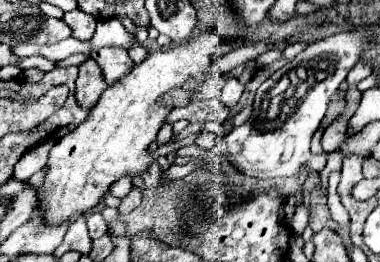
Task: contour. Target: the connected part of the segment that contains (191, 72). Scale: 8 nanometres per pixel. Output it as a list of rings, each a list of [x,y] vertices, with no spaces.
[[[200,31],[192,35],[188,41],[180,45],[162,47],[152,51],[140,65],[122,77],[114,85],[110,85],[88,119],[78,125],[72,133],[64,135],[50,151],[46,167],[46,177],[42,187],[38,187],[40,197],[40,217],[46,225],[56,227],[66,221],[72,221],[82,215],[82,211],[92,209],[104,193],[108,193],[110,185],[120,177],[134,177],[144,173],[152,161],[159,156],[175,153],[181,147],[194,144],[200,133],[192,134],[182,141],[160,146],[156,151],[148,153],[148,145],[156,141],[158,129],[166,121],[172,107],[160,105],[160,97],[170,89],[180,89],[188,81],[204,83],[208,75],[212,75],[212,65],[218,57],[224,57],[232,49],[238,49],[250,41],[250,31],[242,35],[224,35],[218,31]]]

